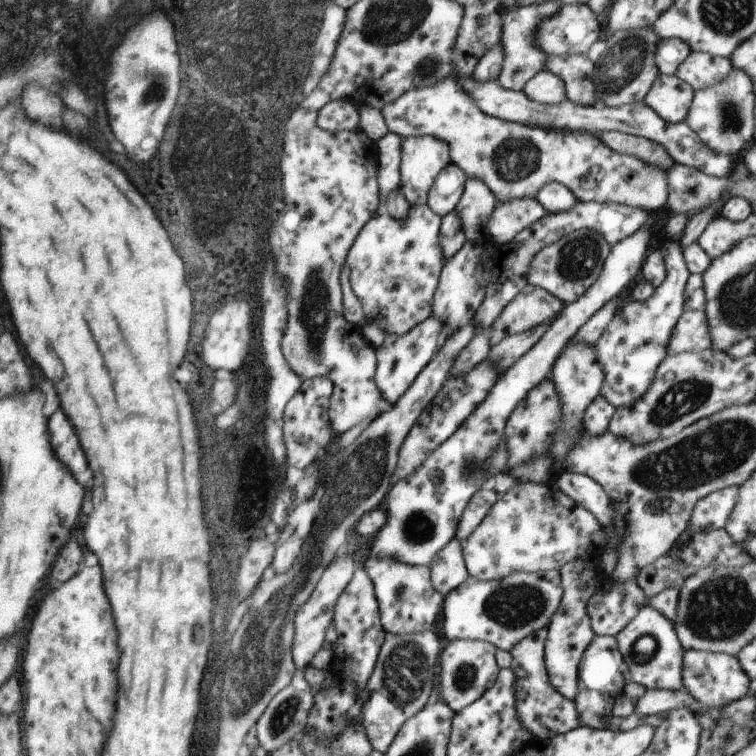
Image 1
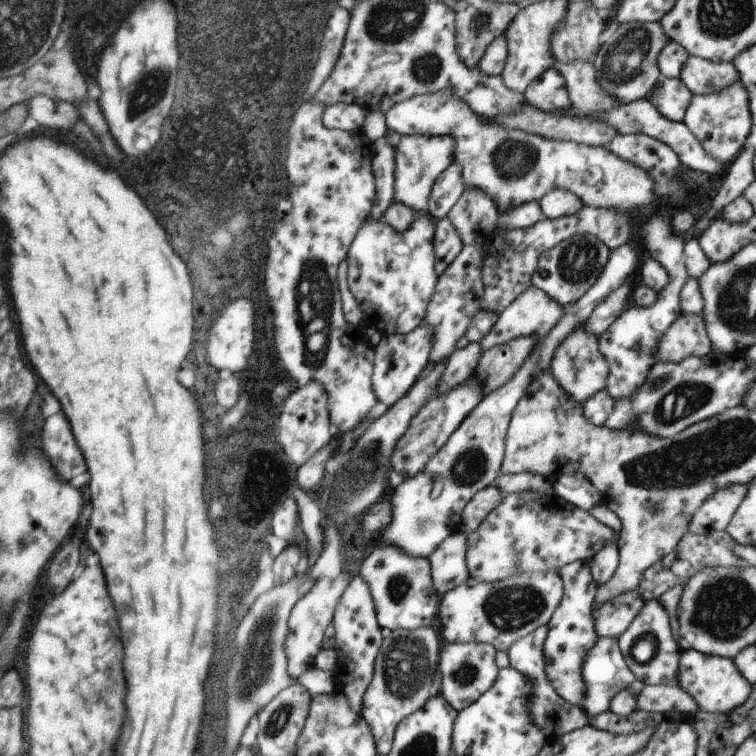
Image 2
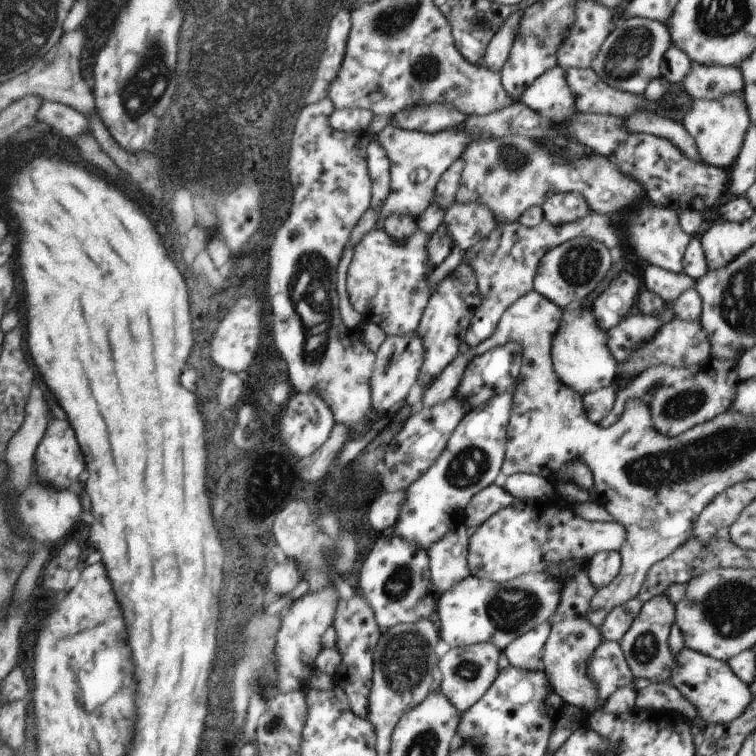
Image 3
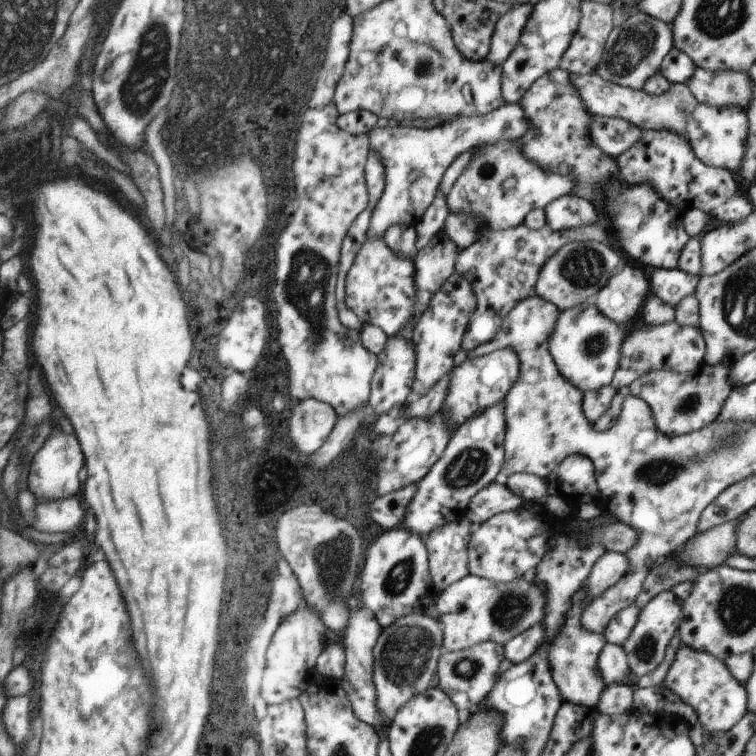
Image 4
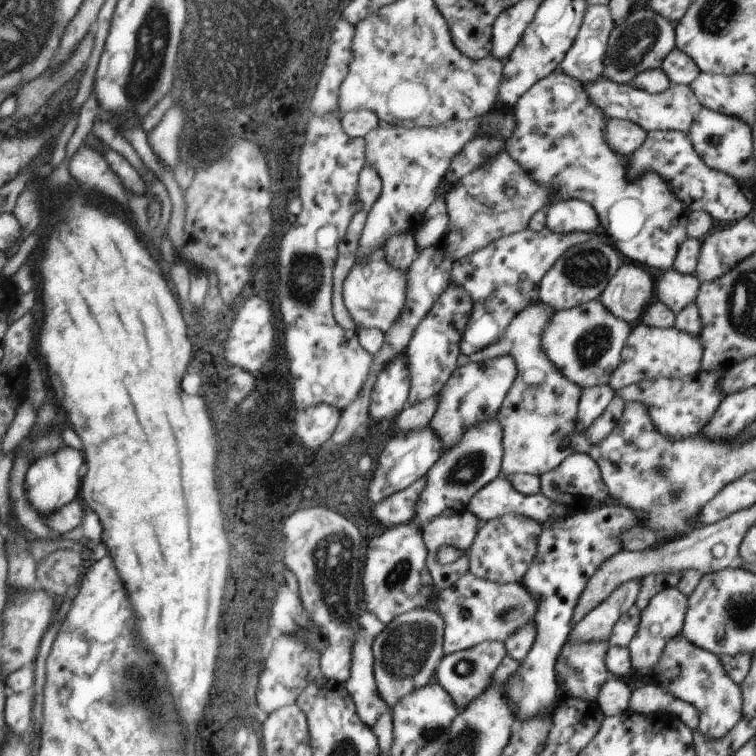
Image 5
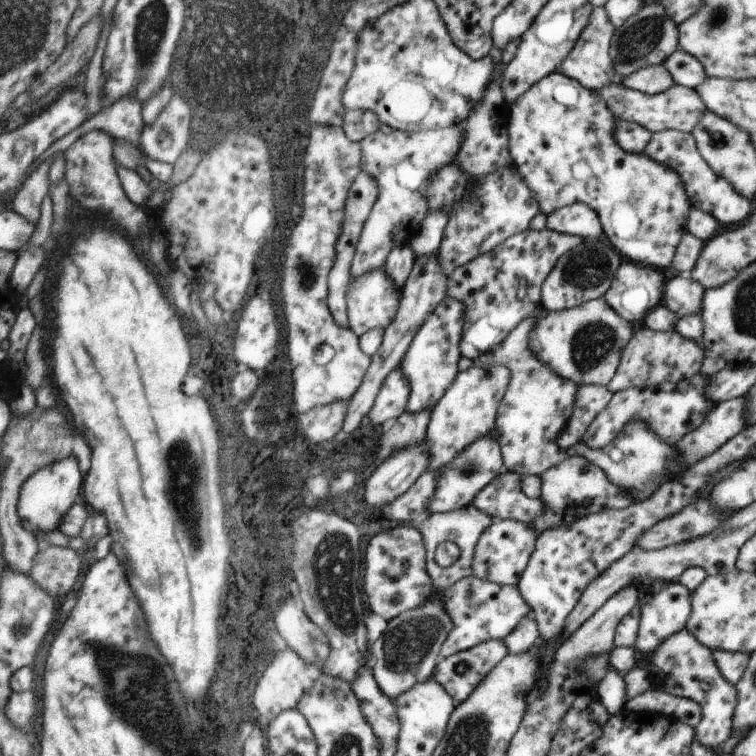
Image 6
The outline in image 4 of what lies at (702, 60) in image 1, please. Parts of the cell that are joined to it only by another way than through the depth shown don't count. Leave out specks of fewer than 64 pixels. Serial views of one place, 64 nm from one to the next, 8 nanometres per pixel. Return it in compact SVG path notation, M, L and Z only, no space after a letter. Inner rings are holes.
M695 68L685 86L689 86L689 92L697 98L697 102L707 106L735 106L747 110L749 100L753 100L753 82L747 72L711 72Z

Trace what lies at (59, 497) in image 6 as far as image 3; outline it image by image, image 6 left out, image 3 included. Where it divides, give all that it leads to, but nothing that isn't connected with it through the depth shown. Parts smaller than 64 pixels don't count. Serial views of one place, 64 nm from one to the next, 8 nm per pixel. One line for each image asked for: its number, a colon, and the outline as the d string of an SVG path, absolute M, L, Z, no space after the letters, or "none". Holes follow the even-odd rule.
3: M53 420L37 450L37 472L41 472L45 480L53 480L57 488L69 488L85 468L85 454L75 430L65 420Z
4: M63 428L51 432L49 440L45 442L45 446L37 452L37 456L31 462L31 492L35 492L37 498L45 498L45 500L63 500L69 498L73 494L77 494L81 490L81 464L85 466L85 456L81 450L81 444L77 440L77 436L73 436L71 432L65 432Z
5: M63 446L57 452L43 454L37 462L31 464L27 476L25 476L25 492L29 502L41 512L41 514L53 514L73 502L79 496L81 488L81 462L85 464L85 458L81 456L79 450L73 446Z

